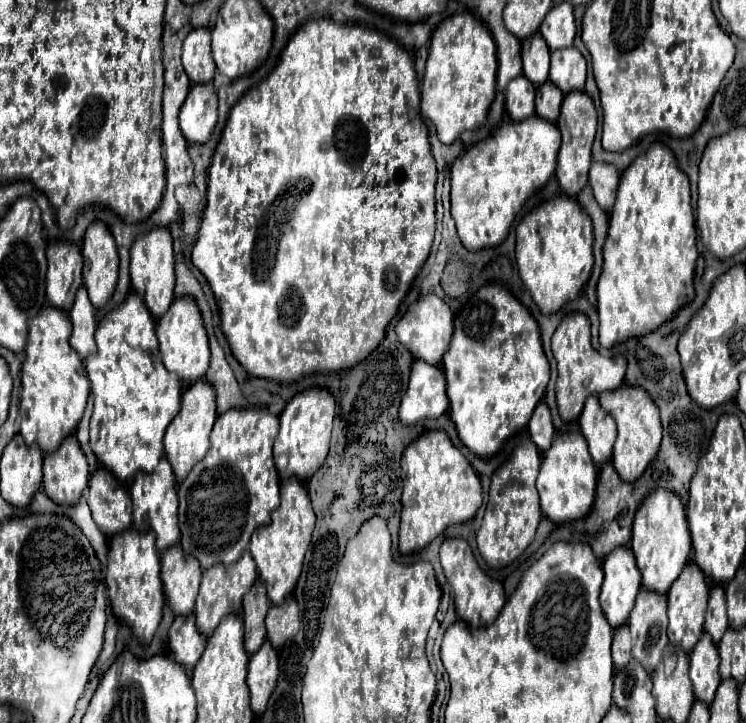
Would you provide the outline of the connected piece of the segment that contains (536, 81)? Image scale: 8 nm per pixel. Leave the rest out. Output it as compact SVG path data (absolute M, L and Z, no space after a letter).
M540 34L530 36L530 40L522 40L522 62L524 62L524 76L534 86L540 86L548 80L550 50Z

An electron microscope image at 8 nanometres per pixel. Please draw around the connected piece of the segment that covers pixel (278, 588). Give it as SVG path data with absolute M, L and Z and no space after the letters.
M284 480L282 482L282 504L272 514L272 524L258 528L250 540L250 554L256 560L258 574L268 588L268 596L270 596L272 604L282 604L284 598L294 590L294 586L300 578L304 554L310 546L314 520L316 520L316 516L310 506L310 498L308 498L308 490L306 490L304 482Z

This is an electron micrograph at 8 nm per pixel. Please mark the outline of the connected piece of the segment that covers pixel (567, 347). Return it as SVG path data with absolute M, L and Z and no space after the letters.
M570 314L566 316L552 336L552 352L558 362L558 382L556 382L556 402L562 422L572 422L580 416L584 408L584 400L592 394L600 394L604 390L616 390L624 382L626 360L620 358L602 358L598 350L592 348L590 342L590 320L586 314Z

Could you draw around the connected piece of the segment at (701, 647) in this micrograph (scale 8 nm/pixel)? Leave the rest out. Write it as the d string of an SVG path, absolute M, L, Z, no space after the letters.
M704 632L694 650L690 652L690 680L694 688L696 700L710 704L714 700L716 688L720 686L722 678L718 672L718 652L712 644L710 636Z

